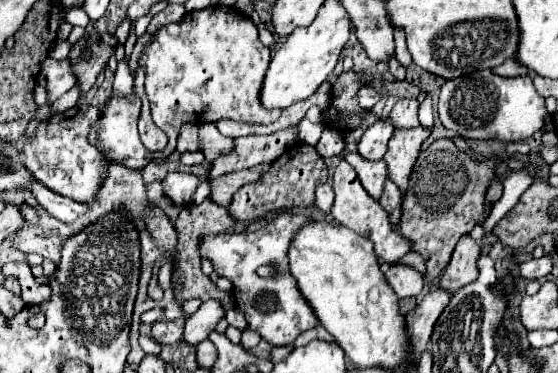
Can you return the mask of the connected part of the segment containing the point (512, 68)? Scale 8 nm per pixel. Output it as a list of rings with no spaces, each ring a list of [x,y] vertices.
[[[507,60],[505,64],[499,64],[497,68],[491,68],[491,72],[499,74],[499,76],[523,76],[523,74],[527,74],[521,68],[521,64],[517,64],[515,60]]]

